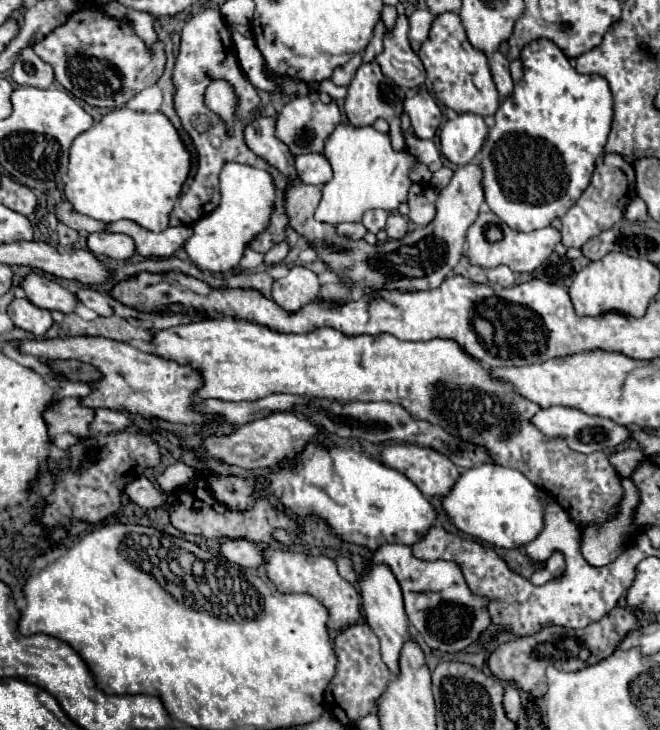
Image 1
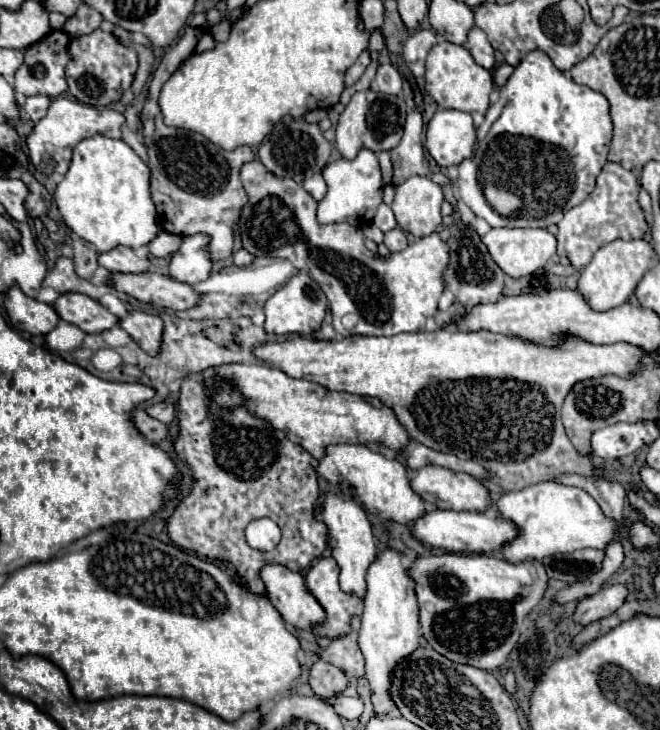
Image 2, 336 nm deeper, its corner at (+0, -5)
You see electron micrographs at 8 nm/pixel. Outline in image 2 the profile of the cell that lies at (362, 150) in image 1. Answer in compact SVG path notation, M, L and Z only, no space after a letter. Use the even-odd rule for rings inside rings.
M361 149L355 159L335 159L323 169L323 177L327 181L327 195L319 201L317 209L317 221L323 225L329 223L351 223L353 227L365 229L371 225L373 215L381 203L383 195L383 179L381 179L381 167L379 159L371 149Z

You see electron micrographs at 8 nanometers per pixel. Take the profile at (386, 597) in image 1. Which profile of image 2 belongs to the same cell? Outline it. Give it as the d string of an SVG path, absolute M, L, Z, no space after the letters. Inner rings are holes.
M331 491L323 495L323 503L317 509L317 519L321 519L327 529L329 529L329 545L333 551L333 559L337 561L341 573L339 573L339 581L341 581L341 589L349 595L357 595L357 597L365 597L367 593L367 569L369 565L377 559L377 545L373 541L373 531L369 525L369 519L365 515L365 511L361 509L361 505L353 499L345 499L341 493Z

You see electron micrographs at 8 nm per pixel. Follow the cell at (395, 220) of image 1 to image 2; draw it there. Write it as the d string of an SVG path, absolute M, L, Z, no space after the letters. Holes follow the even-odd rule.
M395 227L393 231L385 233L385 245L387 245L387 249L389 249L391 253L405 249L405 247L407 247L407 235L405 235L405 231L399 229L399 227Z

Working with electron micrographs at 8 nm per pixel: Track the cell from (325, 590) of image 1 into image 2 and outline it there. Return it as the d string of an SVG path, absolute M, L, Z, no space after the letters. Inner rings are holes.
M321 557L307 569L305 575L305 587L307 591L319 601L319 605L325 609L325 621L315 629L315 635L327 637L327 639L341 639L351 633L351 619L359 617L363 613L363 599L347 595L339 587L339 567L333 557Z

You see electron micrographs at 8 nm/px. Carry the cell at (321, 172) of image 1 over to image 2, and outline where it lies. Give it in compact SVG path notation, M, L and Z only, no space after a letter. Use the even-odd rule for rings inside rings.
M315 173L313 177L307 177L305 181L303 181L303 187L313 195L313 199L317 199L317 201L321 201L323 197L325 197L325 193L327 193L327 183L325 183L325 179L323 179L323 175L321 173Z

